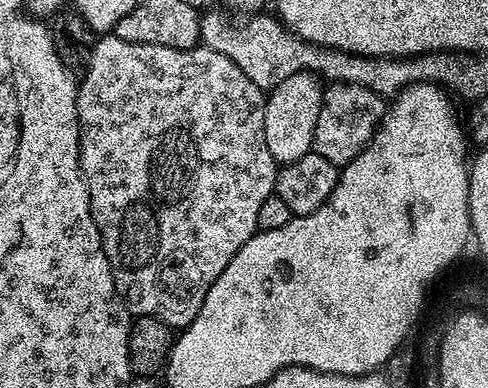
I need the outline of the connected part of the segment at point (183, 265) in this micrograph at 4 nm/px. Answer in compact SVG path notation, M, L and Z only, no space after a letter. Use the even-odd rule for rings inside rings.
M105 34L100 37L92 45L93 53L89 56L89 69L82 75L79 80L77 89L77 124L81 128L81 175L85 178L85 185L89 191L89 205L91 206L91 214L93 220L97 223L97 229L101 235L101 249L107 254L107 262L113 269L113 281L117 287L117 294L121 297L126 305L133 304L132 311L141 316L155 316L159 320L165 321L170 326L184 326L190 324L199 314L199 310L203 306L203 302L207 298L207 290L211 290L211 286L215 282L215 278L219 278L219 274L223 274L223 270L227 266L227 262L231 262L231 258L238 250L245 245L253 233L258 231L257 219L259 218L259 206L263 203L263 198L274 195L275 185L277 182L277 173L279 171L278 161L274 160L273 155L265 149L263 133L265 131L265 101L266 93L262 88L251 82L246 74L231 60L225 57L223 53L217 52L215 49L206 46L198 46L196 48L168 48L167 46L159 46L158 44L136 44L135 42L123 42L115 34Z

